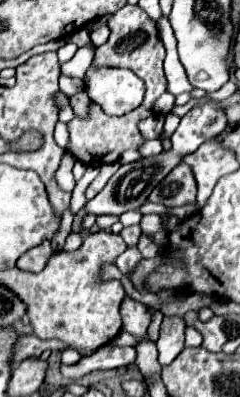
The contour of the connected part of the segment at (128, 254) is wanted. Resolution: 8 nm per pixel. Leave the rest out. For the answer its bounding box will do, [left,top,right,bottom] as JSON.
[116,248,142,276]

